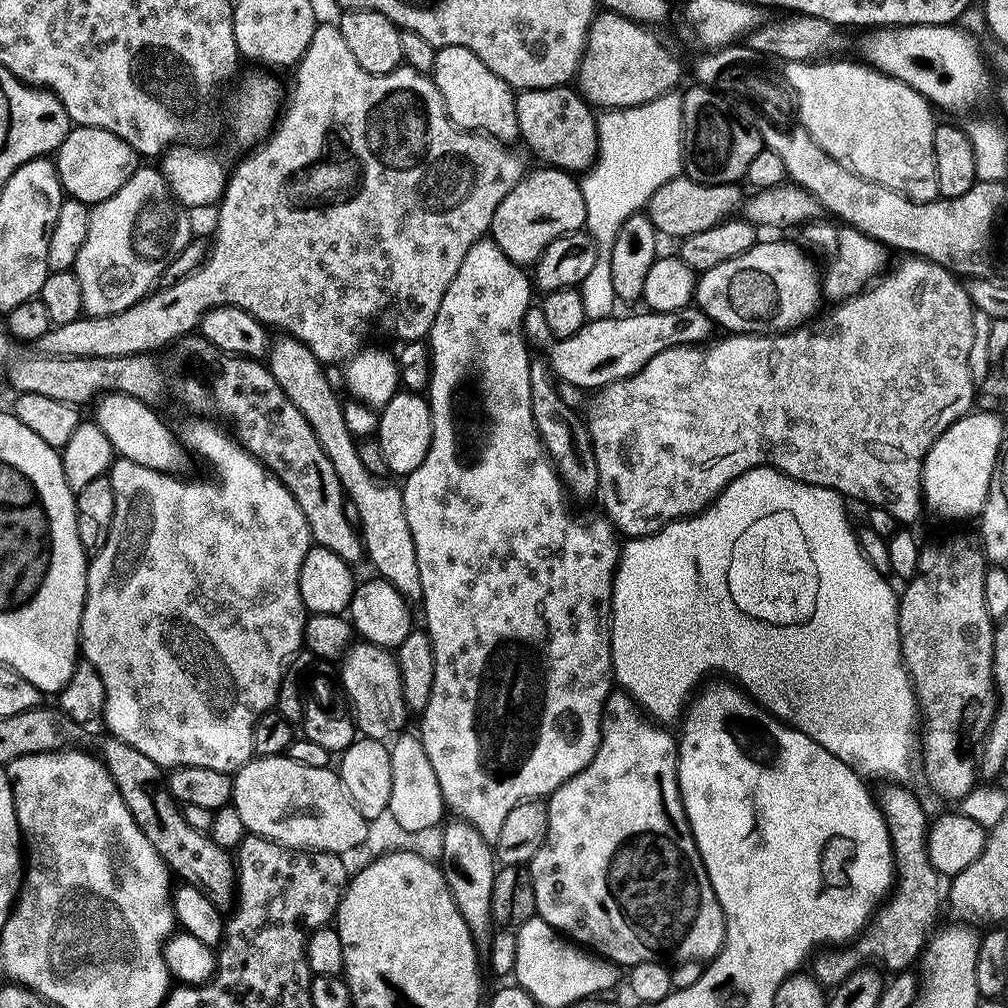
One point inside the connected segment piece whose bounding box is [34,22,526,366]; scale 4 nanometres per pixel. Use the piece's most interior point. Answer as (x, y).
(349, 221)

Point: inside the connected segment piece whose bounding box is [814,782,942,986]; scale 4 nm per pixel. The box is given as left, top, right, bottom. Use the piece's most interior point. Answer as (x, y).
(896, 935)

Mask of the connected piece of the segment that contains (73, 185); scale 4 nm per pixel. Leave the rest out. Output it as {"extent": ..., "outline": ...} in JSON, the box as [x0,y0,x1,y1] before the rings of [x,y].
{"extent":[54,125,142,206],"outline":[[[77,125],[69,129],[67,137],[54,156],[56,172],[65,193],[73,200],[95,206],[112,197],[140,167],[142,158],[128,142],[100,127]]]}

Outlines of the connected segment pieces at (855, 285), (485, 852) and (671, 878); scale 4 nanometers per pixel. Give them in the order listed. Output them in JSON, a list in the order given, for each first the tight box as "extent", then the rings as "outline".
[{"extent":[802,218,889,302],"outline":[[[820,218],[803,225],[802,232],[808,239],[807,247],[822,261],[822,292],[832,302],[839,302],[863,292],[889,267],[889,249],[855,227],[841,226],[831,219]]]},{"extent":[440,819,498,945],"outline":[[[449,819],[443,828],[444,841],[440,844],[440,852],[444,855],[444,860],[442,859],[444,881],[448,884],[450,894],[466,926],[472,932],[472,939],[477,945],[487,945],[494,933],[492,895],[494,894],[494,878],[498,871],[498,861],[494,855],[493,845],[478,834],[473,824],[467,824],[465,820]]]},{"extent":[530,690,724,966],"outline":[[[613,690],[608,693],[604,704],[604,717],[600,723],[600,744],[596,753],[586,767],[570,777],[562,786],[558,786],[547,797],[548,829],[546,838],[534,854],[530,865],[534,882],[534,898],[536,899],[536,915],[541,916],[551,928],[575,943],[583,946],[612,961],[617,966],[631,966],[642,962],[671,962],[679,966],[685,962],[708,962],[717,956],[724,946],[724,911],[714,894],[714,886],[710,886],[710,878],[706,874],[706,866],[700,857],[698,846],[694,842],[694,834],[688,825],[688,819],[682,806],[680,787],[676,781],[676,746],[677,737],[668,733],[667,727],[661,726],[651,719],[647,712],[637,704],[630,693]]]}]

